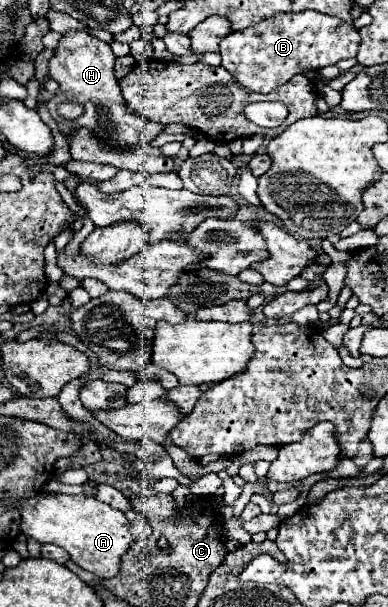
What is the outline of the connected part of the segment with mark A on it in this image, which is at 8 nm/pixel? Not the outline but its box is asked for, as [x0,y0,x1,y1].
[16,495,136,579]

